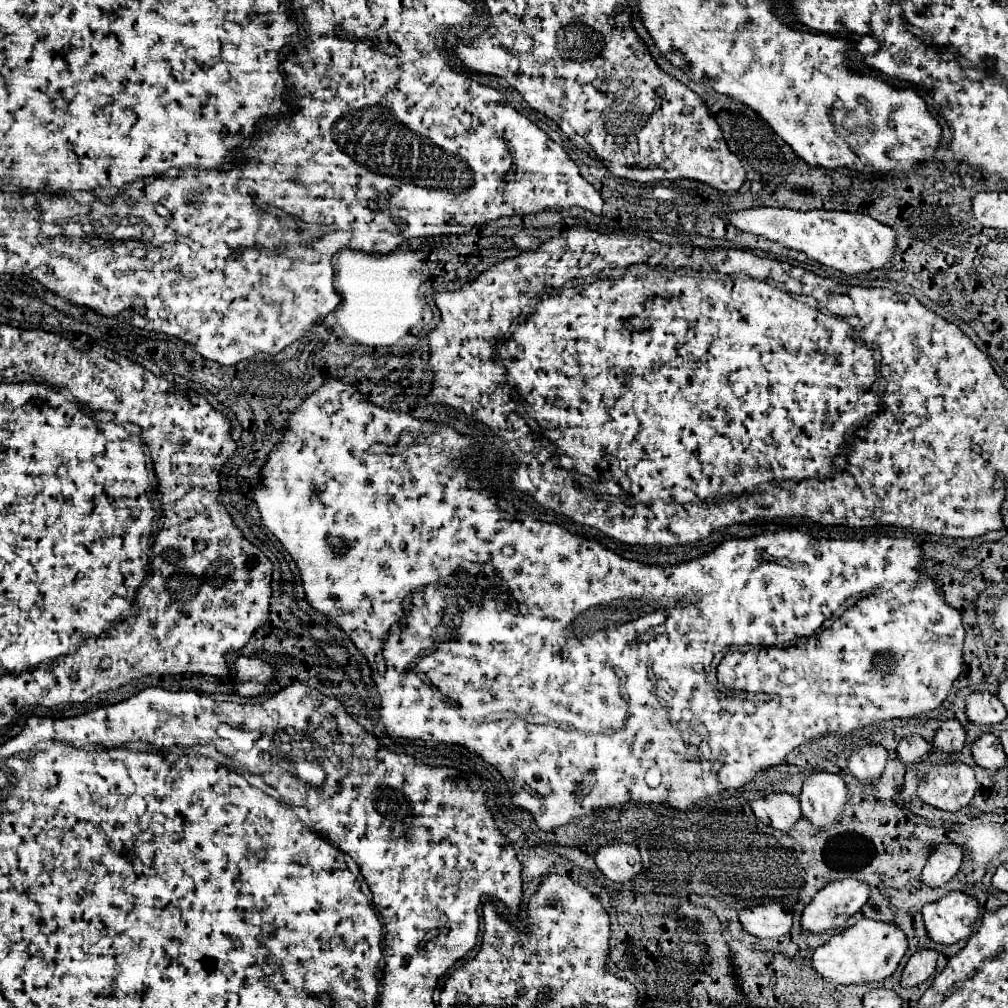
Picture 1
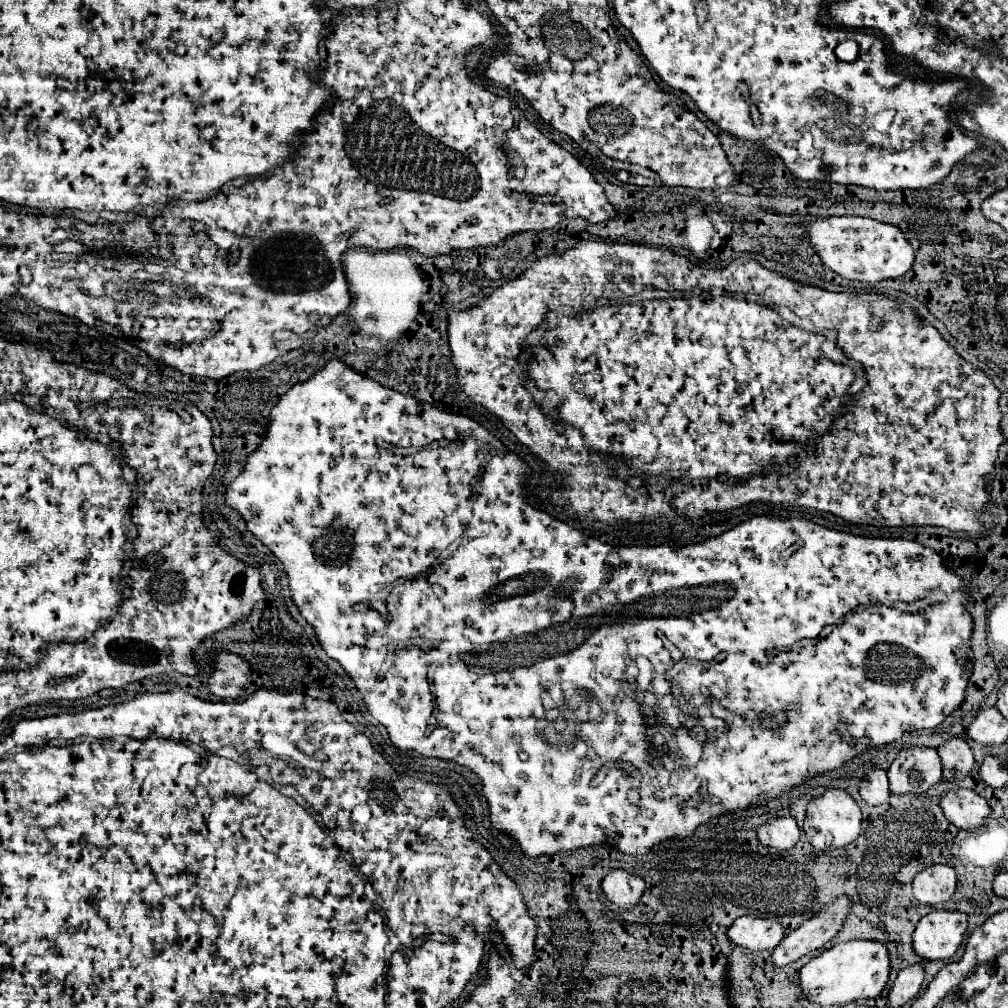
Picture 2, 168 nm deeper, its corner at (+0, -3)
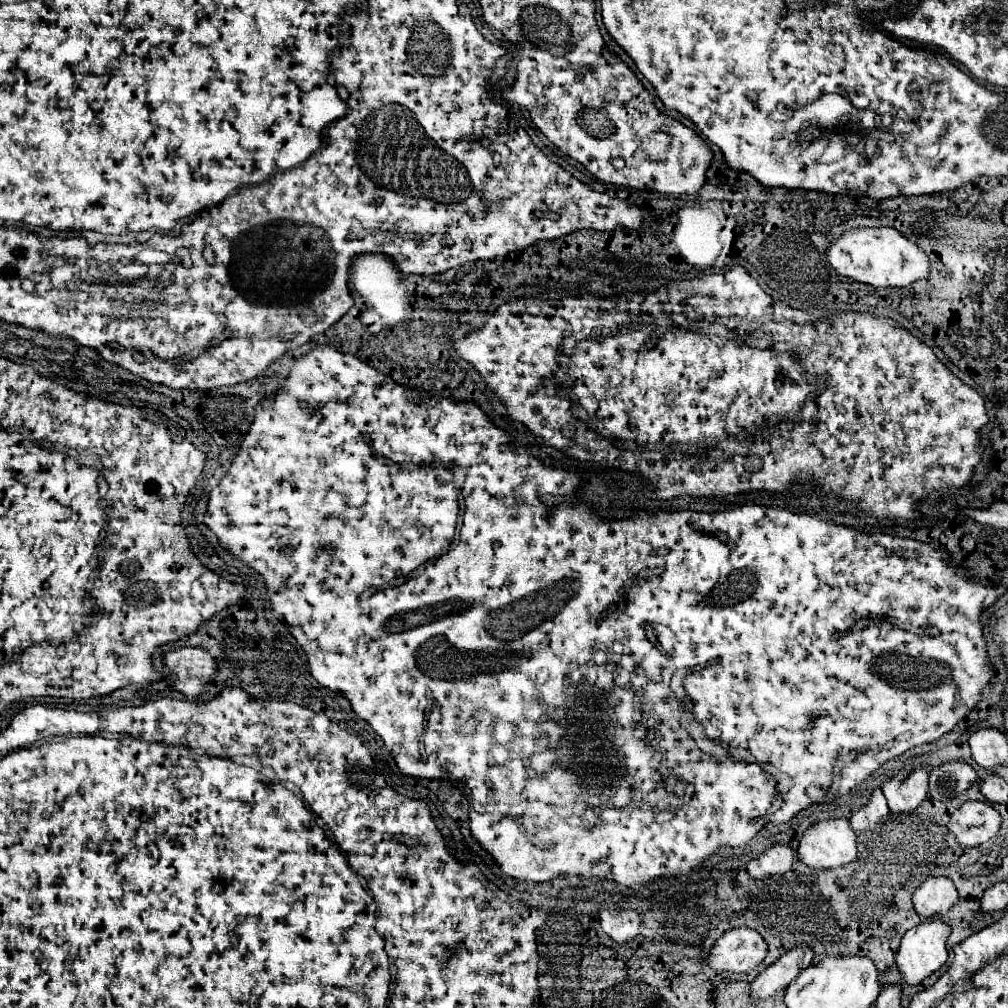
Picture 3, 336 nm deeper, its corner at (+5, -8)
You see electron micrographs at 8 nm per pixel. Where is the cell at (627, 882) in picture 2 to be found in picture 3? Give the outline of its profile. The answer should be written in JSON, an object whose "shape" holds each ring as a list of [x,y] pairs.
{"shape":[[[601,909],[599,919],[603,931],[617,943],[627,943],[639,933],[641,917],[633,909]]]}

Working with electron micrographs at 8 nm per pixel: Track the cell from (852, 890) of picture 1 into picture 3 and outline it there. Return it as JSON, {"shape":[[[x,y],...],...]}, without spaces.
{"shape":[[[795,945],[787,953],[783,953],[775,963],[767,965],[751,983],[751,995],[753,997],[771,997],[787,985],[797,979],[801,969],[809,967],[813,959],[813,949],[811,945]]]}

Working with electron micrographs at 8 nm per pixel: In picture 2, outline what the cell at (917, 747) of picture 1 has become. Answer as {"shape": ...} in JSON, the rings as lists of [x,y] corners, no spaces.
{"shape":[[[910,748],[900,750],[892,766],[888,768],[892,794],[924,794],[934,784],[942,782],[942,764],[934,748]]]}

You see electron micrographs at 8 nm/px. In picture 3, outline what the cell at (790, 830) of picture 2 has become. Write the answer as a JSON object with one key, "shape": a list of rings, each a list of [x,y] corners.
{"shape":[[[775,843],[769,849],[765,849],[757,859],[751,859],[747,865],[747,871],[755,879],[765,879],[769,875],[781,875],[791,869],[791,863],[795,859],[795,851],[791,845]]]}

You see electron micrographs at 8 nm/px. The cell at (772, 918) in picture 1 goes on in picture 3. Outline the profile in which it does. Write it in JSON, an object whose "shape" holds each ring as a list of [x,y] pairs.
{"shape":[[[735,927],[725,931],[711,949],[709,965],[713,971],[733,971],[733,973],[747,973],[755,965],[759,965],[767,955],[765,939],[749,929],[749,927]]]}

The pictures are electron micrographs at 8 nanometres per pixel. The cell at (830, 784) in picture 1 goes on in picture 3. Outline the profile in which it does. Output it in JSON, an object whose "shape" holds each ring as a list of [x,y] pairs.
{"shape":[[[845,817],[839,819],[825,819],[817,825],[811,825],[805,829],[805,833],[799,839],[799,859],[813,867],[813,869],[833,869],[839,865],[845,865],[857,857],[857,835],[851,831],[851,823]]]}

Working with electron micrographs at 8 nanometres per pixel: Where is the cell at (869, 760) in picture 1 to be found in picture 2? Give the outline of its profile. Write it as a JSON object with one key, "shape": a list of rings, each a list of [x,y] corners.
{"shape":[[[874,770],[870,772],[862,784],[860,784],[860,796],[868,806],[880,806],[888,800],[890,790],[888,790],[888,778],[884,770]]]}

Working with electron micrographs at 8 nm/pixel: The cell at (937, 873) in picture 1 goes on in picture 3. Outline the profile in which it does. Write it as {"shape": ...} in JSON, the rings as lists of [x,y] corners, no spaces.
{"shape":[[[927,877],[913,893],[915,911],[923,917],[949,911],[957,903],[957,889],[947,877]]]}

